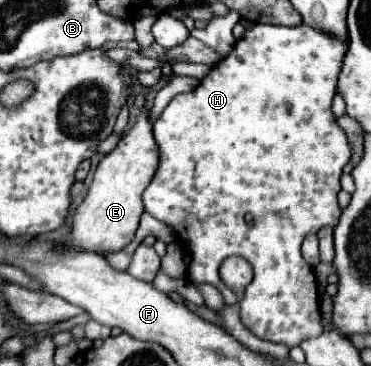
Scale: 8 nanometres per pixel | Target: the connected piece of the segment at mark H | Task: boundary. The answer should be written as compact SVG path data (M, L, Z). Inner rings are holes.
M255 23L251 29L247 29L243 33L243 37L239 37L235 41L233 51L223 61L219 61L207 73L207 77L201 79L199 87L191 93L175 95L153 125L155 141L157 141L159 151L161 151L161 163L159 163L159 169L157 169L151 185L143 193L145 211L151 213L153 217L157 217L159 221L163 221L165 225L173 227L175 233L179 235L179 239L183 239L189 245L193 261L187 269L187 275L193 283L211 283L211 285L215 285L221 291L227 305L239 303L241 321L253 335L259 335L261 339L283 343L283 345L289 345L289 347L297 347L303 339L319 337L319 333L323 333L315 273L313 273L313 267L303 261L299 247L301 247L301 243L307 235L319 233L319 229L323 229L323 227L335 227L339 223L339 217L341 217L341 207L337 203L339 177L343 173L343 167L351 159L351 145L349 145L349 139L347 139L345 131L335 123L335 117L333 117L333 111L331 111L331 101L333 101L335 91L337 91L337 79L339 79L339 73L341 73L341 67L343 67L345 53L347 53L347 43L345 41L341 41L337 37L331 37L331 33L323 33L323 31L319 31L315 27L309 27L305 23L295 25L295 27ZM245 213L253 215L253 223L245 221ZM231 255L239 255L239 257L247 259L253 267L253 273L255 273L253 283L247 285L241 299L219 277L219 267L221 267L223 259L227 259Z

